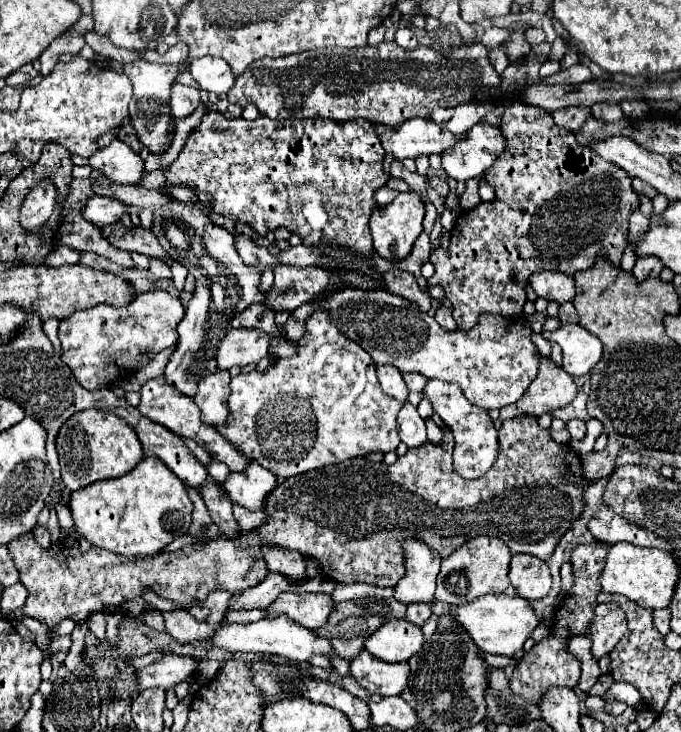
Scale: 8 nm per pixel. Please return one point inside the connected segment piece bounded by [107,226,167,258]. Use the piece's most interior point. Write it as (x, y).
(140, 240)

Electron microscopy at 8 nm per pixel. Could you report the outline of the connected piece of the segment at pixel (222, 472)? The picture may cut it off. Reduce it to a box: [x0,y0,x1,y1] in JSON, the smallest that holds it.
[207,462,229,482]

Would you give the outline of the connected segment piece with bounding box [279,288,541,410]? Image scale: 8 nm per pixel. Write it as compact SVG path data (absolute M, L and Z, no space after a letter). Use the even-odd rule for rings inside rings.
M347 288L339 294L331 294L323 302L305 303L293 311L281 330L283 340L295 342L303 334L303 324L317 308L327 308L335 326L355 340L369 354L385 354L383 364L395 366L399 372L417 372L425 378L441 378L457 382L475 406L493 410L515 404L535 380L539 372L539 350L531 340L531 326L523 316L499 316L481 314L479 322L471 330L447 332L435 318L421 312L419 306L387 294L385 290L357 290ZM429 322L429 336L427 336Z

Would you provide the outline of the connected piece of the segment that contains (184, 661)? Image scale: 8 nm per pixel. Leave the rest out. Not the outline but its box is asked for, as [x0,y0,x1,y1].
[137,656,199,692]

